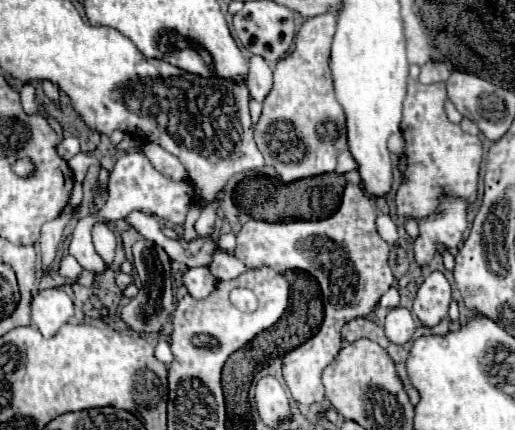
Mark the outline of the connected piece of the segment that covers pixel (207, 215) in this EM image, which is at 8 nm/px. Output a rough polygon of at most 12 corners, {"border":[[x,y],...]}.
{"border":[[222,192],[218,200],[202,210],[198,222],[196,232],[202,238],[210,240],[214,230],[216,210],[218,210]]}

